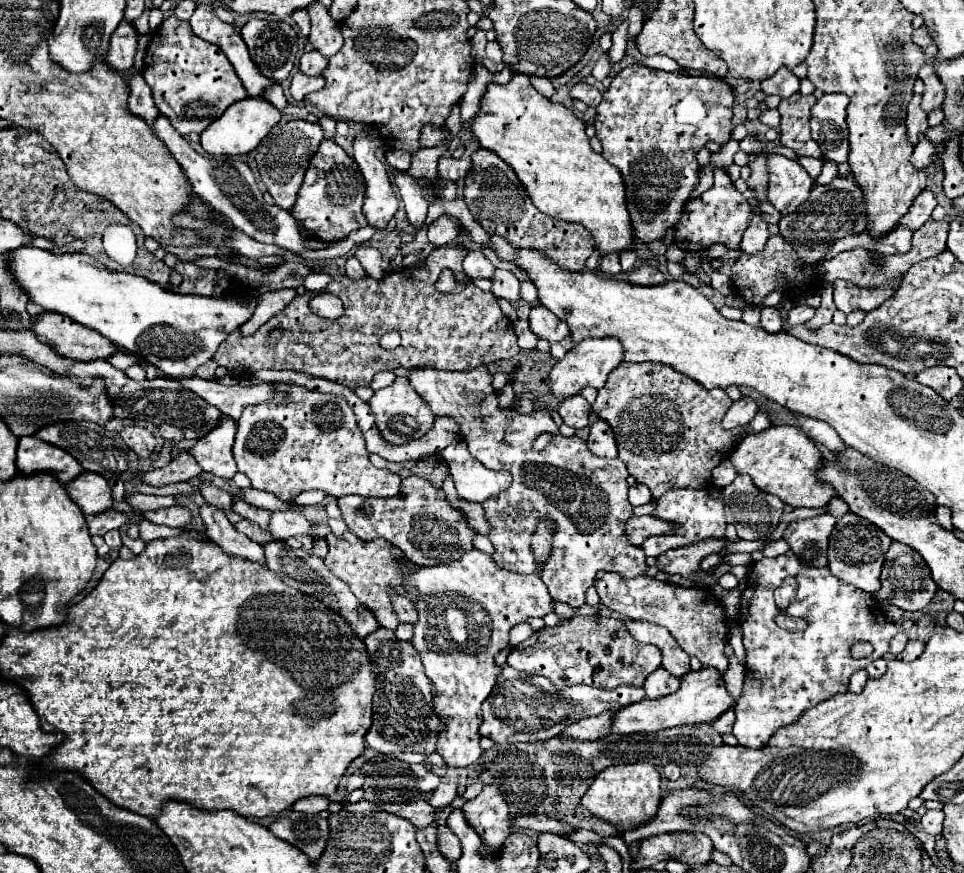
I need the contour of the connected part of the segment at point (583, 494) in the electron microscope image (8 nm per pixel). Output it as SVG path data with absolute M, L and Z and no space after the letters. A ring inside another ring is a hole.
M485 365L477 367L475 371L463 371L463 373L415 367L409 371L407 379L411 387L429 403L431 411L437 417L447 415L459 423L461 435L467 441L473 457L477 457L487 469L507 469L513 475L513 483L509 489L501 491L499 495L493 495L491 499L487 499L487 503L483 503L485 517L491 523L489 539L495 547L495 553L491 555L491 559L501 569L523 573L523 575L537 571L537 563L531 553L531 537L541 517L551 517L555 519L555 525L557 525L553 553L549 561L543 565L543 571L539 575L555 601L565 603L569 607L585 605L585 593L595 583L595 577L599 571L615 571L627 577L643 575L643 571L647 569L645 553L641 547L633 547L627 535L623 533L623 527L631 517L631 503L627 501L629 473L621 459L595 457L587 449L587 443L581 441L577 435L573 437L559 435L557 425L553 423L547 411L533 411L523 415L523 413L517 413L515 409L501 409L497 405L497 393L491 391L493 377L489 375ZM541 433L549 433L551 441L543 451L533 451L533 441Z

